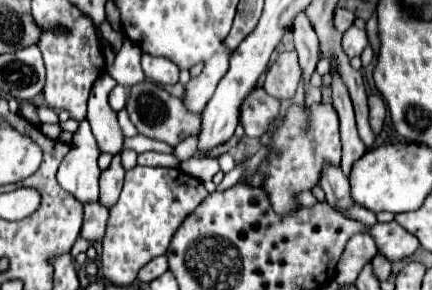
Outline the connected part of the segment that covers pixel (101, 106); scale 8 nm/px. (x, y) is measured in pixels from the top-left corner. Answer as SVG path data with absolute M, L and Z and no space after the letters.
M104 73L94 83L94 89L92 89L90 101L88 101L88 121L92 125L92 133L98 141L100 153L118 153L122 147L124 135L118 127L116 111L112 111L108 105L108 93L112 91L114 85L116 85L116 81L108 73Z

